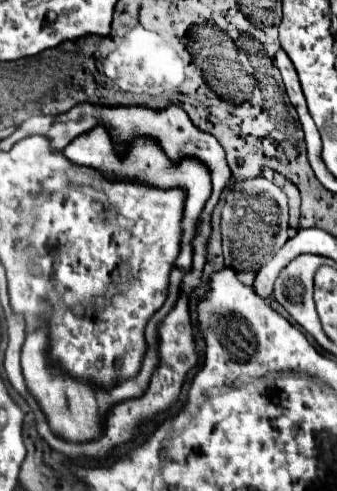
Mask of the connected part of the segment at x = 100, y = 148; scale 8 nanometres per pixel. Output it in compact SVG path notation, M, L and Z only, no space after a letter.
M93 129L91 133L77 137L75 141L71 141L71 145L65 147L63 157L67 161L71 161L73 165L95 169L105 179L137 181L141 185L155 185L155 189L179 187L179 189L187 191L187 199L185 199L185 207L183 207L183 221L181 221L181 233L183 233L181 235L181 249L179 249L179 255L173 263L173 269L169 273L169 291L167 291L167 299L165 299L165 301L169 301L169 305L175 305L181 279L191 269L191 241L195 237L197 217L199 217L207 197L211 195L211 179L207 177L207 169L203 169L203 165L197 165L199 161L183 161L183 165L171 165L171 161L167 161L167 155L161 151L161 145L153 137L137 137L129 147L127 157L121 159L113 149L111 139L107 139L105 129Z

